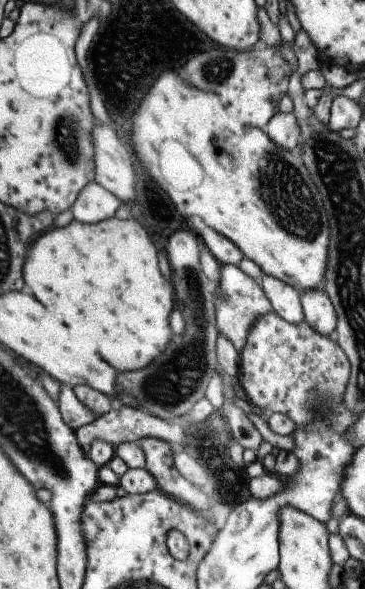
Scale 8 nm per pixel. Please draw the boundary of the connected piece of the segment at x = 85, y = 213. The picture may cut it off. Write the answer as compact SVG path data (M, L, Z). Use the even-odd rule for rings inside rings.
M96 182L84 183L72 205L72 217L78 223L98 223L113 217L120 201Z

